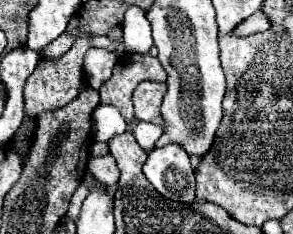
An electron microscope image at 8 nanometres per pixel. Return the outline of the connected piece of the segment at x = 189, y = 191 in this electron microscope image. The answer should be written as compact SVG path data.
M177 143L155 147L143 165L143 173L163 197L183 203L195 201L195 175L189 155Z

